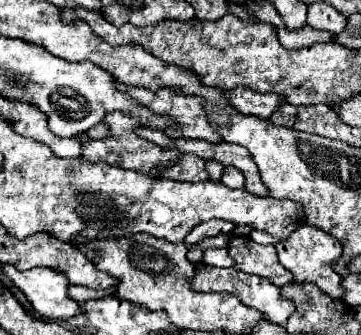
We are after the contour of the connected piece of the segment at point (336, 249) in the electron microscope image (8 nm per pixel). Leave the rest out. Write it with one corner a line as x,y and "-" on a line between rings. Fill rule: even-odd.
301,225
285,241
279,241
275,247
277,247
277,253
279,253
281,265
293,273
295,281
315,283
331,299
341,299
343,297
341,275
337,275
333,271
333,263
339,259
339,255
341,255
343,249
341,249
341,243
333,235
321,231
321,229
313,227
313,225

